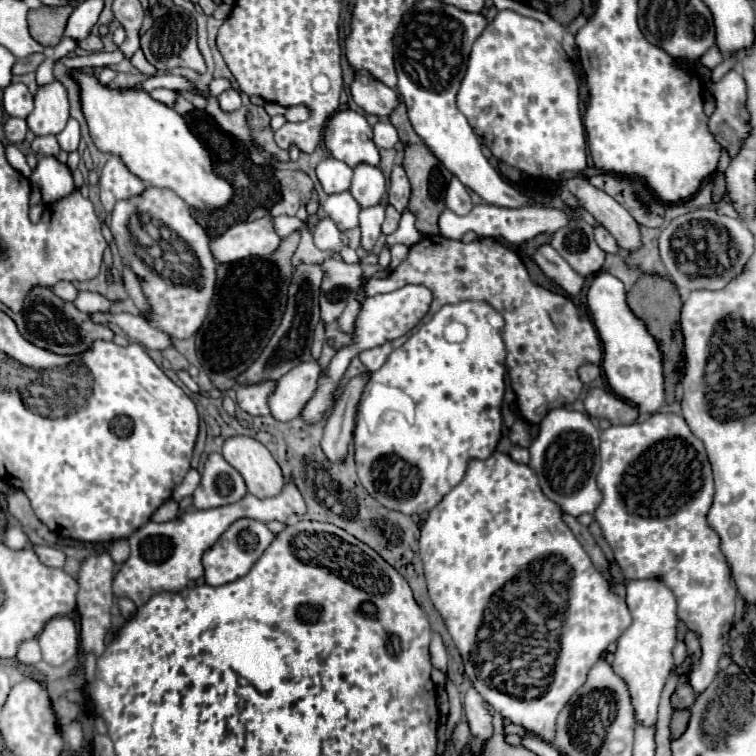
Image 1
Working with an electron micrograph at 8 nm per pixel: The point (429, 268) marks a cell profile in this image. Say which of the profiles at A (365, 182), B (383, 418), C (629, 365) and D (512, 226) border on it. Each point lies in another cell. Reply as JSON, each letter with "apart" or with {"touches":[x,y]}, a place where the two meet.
{"A":"apart","B":{"touches":[493,309]},"C":{"touches":[598,336]},"D":{"touches":[448,237]}}

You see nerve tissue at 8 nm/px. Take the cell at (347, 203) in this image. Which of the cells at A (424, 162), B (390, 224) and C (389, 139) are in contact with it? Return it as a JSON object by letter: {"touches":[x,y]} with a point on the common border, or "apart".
{"A":"apart","B":"apart","C":"apart"}

